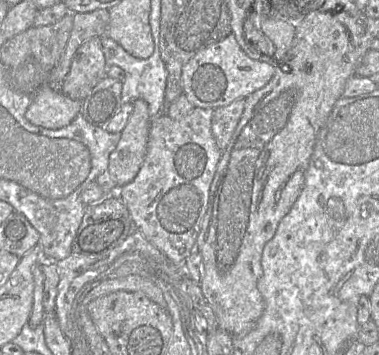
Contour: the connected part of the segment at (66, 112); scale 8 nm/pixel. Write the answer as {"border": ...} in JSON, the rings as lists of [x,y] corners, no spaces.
{"border":[[[43,85],[32,95],[25,112],[30,123],[46,129],[60,129],[80,114],[82,101],[67,97],[57,88]]]}

